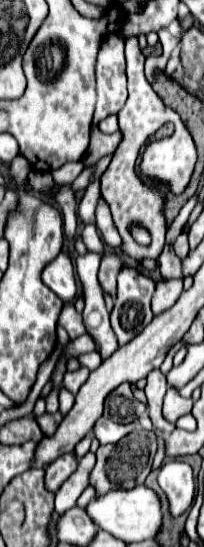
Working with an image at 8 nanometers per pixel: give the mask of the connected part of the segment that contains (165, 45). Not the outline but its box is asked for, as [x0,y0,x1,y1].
[158,28,181,57]

